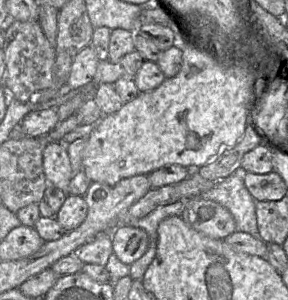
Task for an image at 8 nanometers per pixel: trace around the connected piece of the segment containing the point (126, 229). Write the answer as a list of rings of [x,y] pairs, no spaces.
[[[120,225],[112,232],[113,253],[126,265],[142,257],[148,245],[148,234],[141,228]]]

